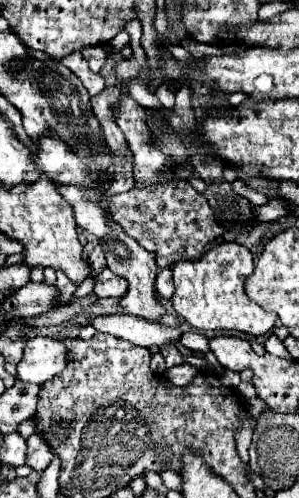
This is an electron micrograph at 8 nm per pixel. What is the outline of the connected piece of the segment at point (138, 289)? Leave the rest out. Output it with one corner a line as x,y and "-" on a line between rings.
102,179
102,183
94,185
94,187
76,187
76,185
56,185
58,193
70,203
70,207
74,209
76,215
76,223
80,229
84,229
86,233
92,233
98,237
100,247
104,249
106,261
108,261
108,269
120,277
126,277
130,287
128,293
122,299
122,307
142,319
158,319
164,309
162,305
154,299
154,279
156,279
156,261
154,261
154,253
148,253
146,249
142,249
138,245
136,239
128,237
122,231
122,225
118,225
116,221
112,221
112,217
108,215
108,209
102,205
102,197
106,193
106,189
110,187
112,179

